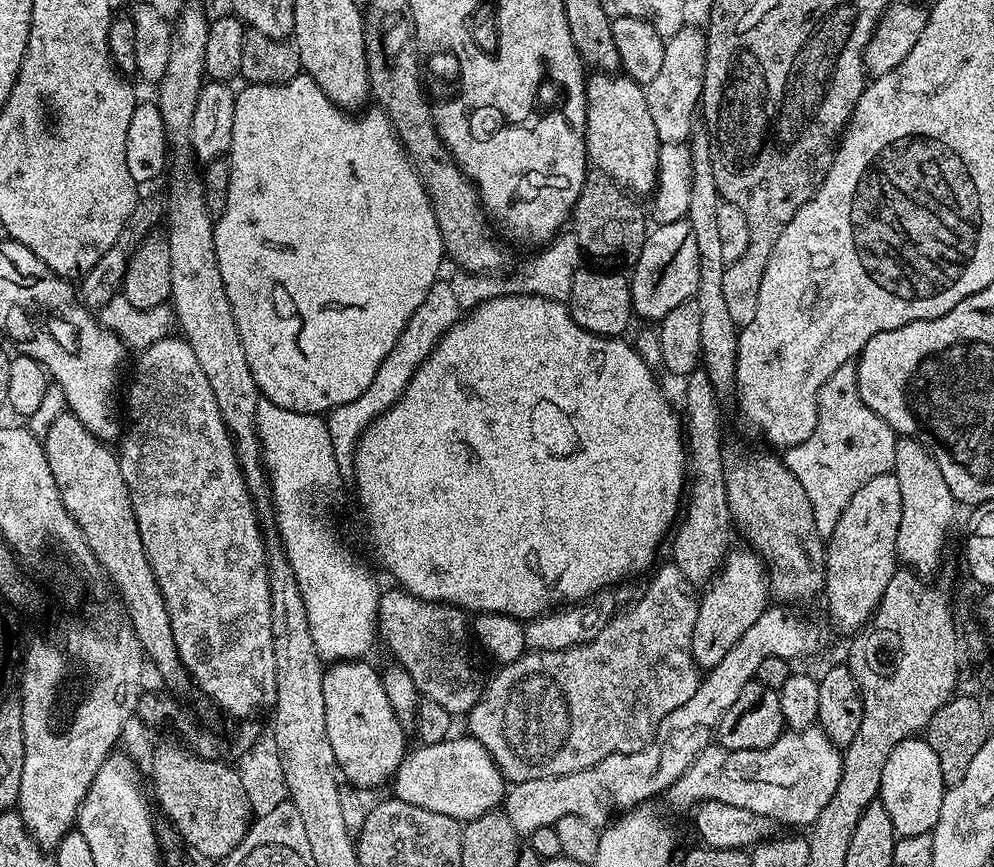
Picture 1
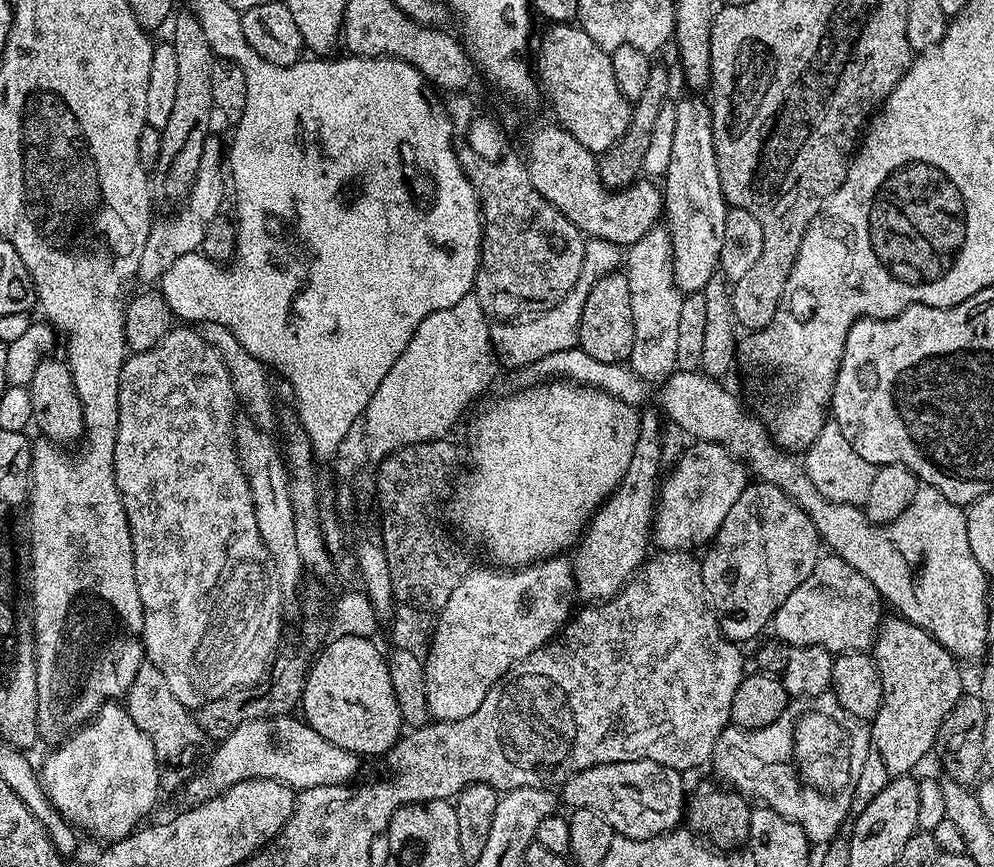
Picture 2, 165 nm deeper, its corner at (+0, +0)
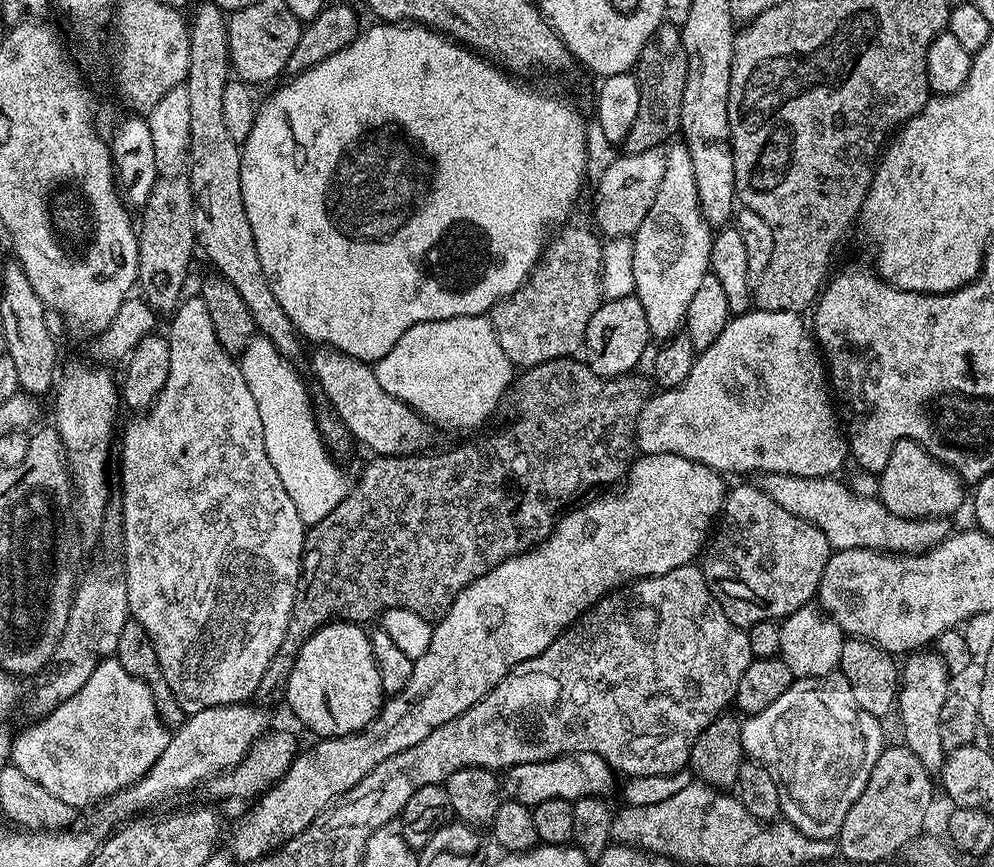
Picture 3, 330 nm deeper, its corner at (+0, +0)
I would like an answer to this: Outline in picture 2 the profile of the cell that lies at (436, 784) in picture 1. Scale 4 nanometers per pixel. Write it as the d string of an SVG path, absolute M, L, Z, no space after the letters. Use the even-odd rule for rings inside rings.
M285 714L273 716L271 720L242 722L234 734L215 745L216 753L209 758L208 765L187 781L189 801L209 800L243 780L276 780L293 790L352 784L360 772L361 757L342 750L342 746L334 746L334 742L326 742L318 730L294 717Z

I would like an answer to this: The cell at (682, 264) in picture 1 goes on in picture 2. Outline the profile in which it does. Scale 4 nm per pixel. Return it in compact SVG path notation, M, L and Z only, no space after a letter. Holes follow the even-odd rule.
M692 94L689 100L675 101L674 146L670 153L670 166L662 177L663 215L666 217L666 227L672 239L672 281L684 294L703 292L706 282L710 282L710 278L717 275L726 214L730 207L724 198L722 182L718 174L712 133L712 110L707 99L699 100L696 96L699 95Z

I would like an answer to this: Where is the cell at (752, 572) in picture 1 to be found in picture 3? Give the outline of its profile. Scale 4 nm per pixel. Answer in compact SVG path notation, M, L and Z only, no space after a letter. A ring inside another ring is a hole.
M755 483L740 484L724 497L718 527L702 556L702 567L706 582L722 606L726 618L747 630L758 622L783 621L794 610L805 607L811 601L808 599L811 596L813 599L820 591L822 570L826 570L829 555L828 539L822 530L818 530L818 526L806 522L801 516L795 516L790 510L784 510Z

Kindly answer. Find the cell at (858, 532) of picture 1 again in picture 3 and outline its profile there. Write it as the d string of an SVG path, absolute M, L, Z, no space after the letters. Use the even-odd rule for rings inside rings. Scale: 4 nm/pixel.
M900 440L896 443L890 450L890 458L886 458L886 466L878 474L878 499L886 506L886 510L890 510L890 514L898 514L907 520L951 517L951 512L958 511L963 504L965 507L964 488L966 484L960 475L935 460L921 444L915 444L913 440Z

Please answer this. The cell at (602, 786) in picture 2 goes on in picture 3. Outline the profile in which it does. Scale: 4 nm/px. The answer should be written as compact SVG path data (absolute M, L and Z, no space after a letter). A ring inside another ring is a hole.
M565 752L553 760L522 762L507 769L502 776L502 792L505 797L529 806L538 802L550 802L550 798L577 800L583 796L607 797L612 788L614 769L598 754L589 752Z

